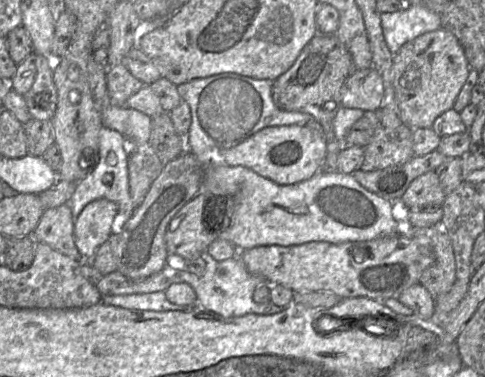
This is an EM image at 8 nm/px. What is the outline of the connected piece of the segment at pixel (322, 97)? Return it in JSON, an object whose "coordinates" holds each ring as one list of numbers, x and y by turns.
{"coordinates":[[318,32,302,49,294,64,272,83,272,99,278,108,309,114,323,126,327,153,319,172,337,171,340,143,334,136,333,120,342,107,343,86,353,72,352,57,337,35]]}

